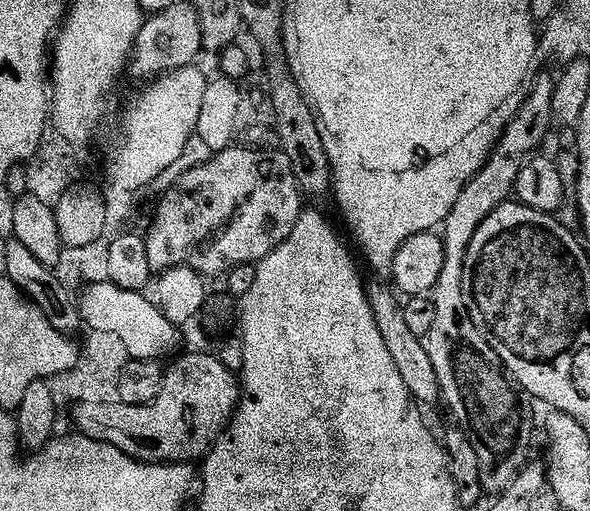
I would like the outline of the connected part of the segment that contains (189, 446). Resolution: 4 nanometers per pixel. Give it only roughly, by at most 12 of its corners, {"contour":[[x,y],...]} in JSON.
{"contour":[[206,353],[153,405],[75,404],[79,434],[148,465],[205,458],[239,378]]}

